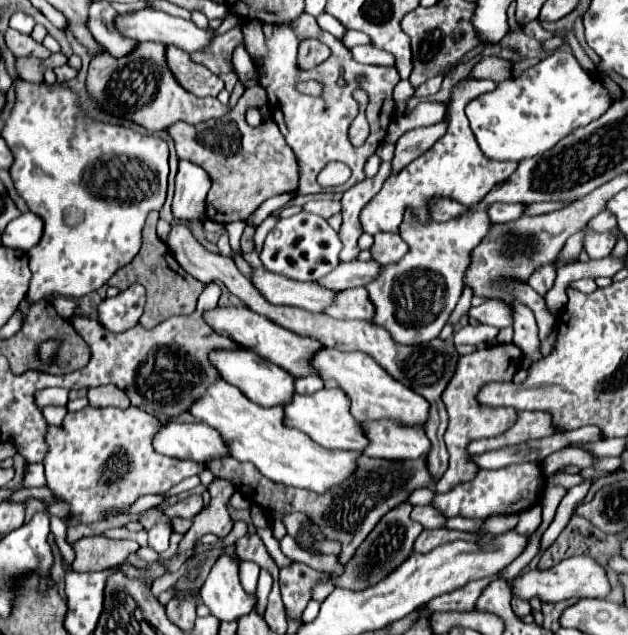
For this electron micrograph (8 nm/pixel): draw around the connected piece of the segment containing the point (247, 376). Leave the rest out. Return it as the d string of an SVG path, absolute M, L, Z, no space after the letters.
M220 349L210 355L210 361L220 371L224 381L228 381L230 385L236 385L242 393L248 395L248 399L252 399L262 407L274 407L274 405L284 407L294 397L294 377L284 369L280 369L278 365L262 359L250 349L238 349L238 351Z

